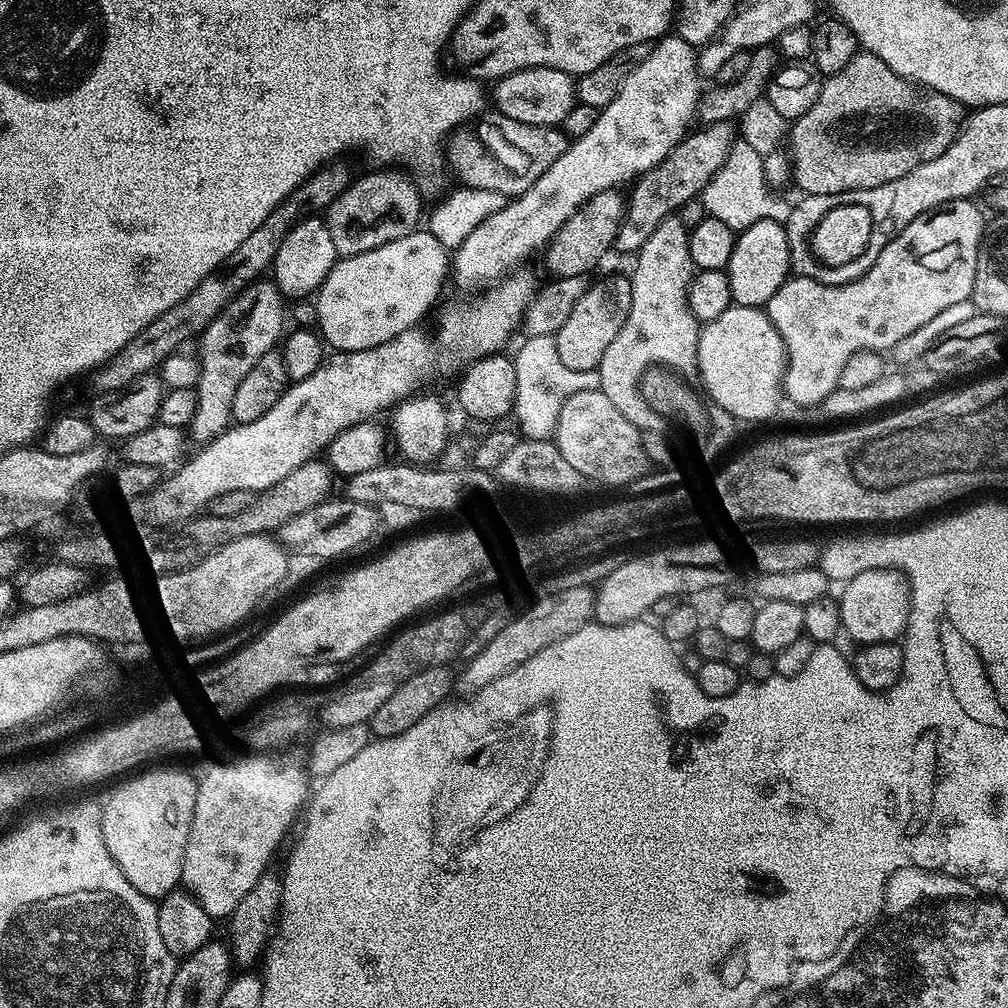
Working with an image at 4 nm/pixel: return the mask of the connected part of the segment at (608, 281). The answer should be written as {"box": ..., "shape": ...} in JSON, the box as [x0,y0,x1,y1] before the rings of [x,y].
{"box":[554,275,632,372],"shape":[[[627,275],[604,276],[601,280],[592,280],[588,289],[578,298],[578,306],[570,310],[570,318],[556,331],[554,337],[558,346],[558,358],[562,358],[562,366],[570,370],[590,372],[600,367],[602,354],[606,354],[606,346],[614,342],[618,330],[626,322],[626,314],[630,314],[630,294],[632,281]]]}

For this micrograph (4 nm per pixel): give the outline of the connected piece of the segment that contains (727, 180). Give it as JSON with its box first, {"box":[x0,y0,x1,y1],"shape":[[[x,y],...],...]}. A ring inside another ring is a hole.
{"box":[701,139,793,232],"shape":[[[737,139],[732,144],[726,162],[701,192],[705,211],[735,232],[749,228],[754,222],[772,220],[786,224],[793,210],[791,199],[780,196],[769,183],[765,173],[764,157],[751,149],[746,141]]]}

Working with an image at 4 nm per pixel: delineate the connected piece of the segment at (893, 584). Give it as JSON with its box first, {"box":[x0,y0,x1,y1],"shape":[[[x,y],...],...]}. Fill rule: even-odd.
{"box":[838,568,912,646],"shape":[[[894,568],[866,570],[851,577],[843,588],[844,593],[838,596],[840,626],[843,635],[848,635],[856,646],[890,644],[903,637],[908,615],[912,612],[912,594],[903,572]]]}

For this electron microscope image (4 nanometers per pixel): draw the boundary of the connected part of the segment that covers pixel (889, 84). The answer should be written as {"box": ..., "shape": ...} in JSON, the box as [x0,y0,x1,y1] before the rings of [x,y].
{"box":[791,51,965,196],"shape":[[[857,51],[846,70],[838,70],[838,74],[825,79],[818,102],[814,102],[814,106],[791,125],[791,179],[794,182],[796,179],[801,193],[809,196],[857,192],[894,182],[922,166],[922,162],[930,162],[945,152],[960,135],[965,119],[965,105],[954,98],[894,74],[894,70],[872,52]]]}

